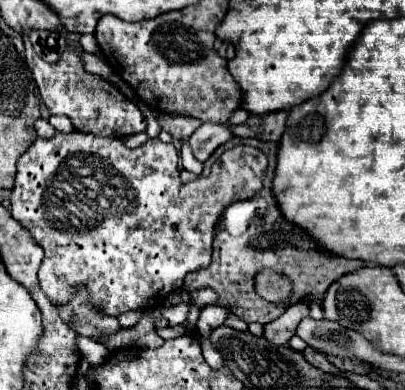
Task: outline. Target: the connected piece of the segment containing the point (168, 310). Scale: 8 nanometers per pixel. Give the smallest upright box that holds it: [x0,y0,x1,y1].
[162,304,188,326]

